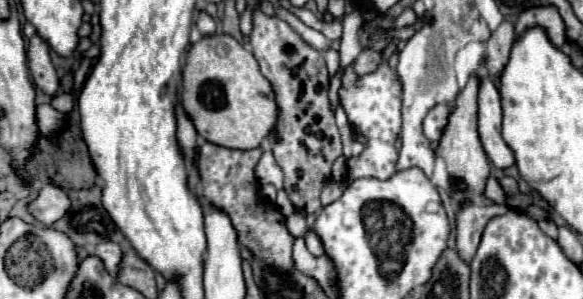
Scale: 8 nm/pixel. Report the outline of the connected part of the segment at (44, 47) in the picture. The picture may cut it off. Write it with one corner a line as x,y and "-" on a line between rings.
36,33
34,37
30,37
30,47
28,47
28,65
30,65
30,73
38,85
38,89
42,89
46,95
54,97
58,95
60,89
60,81
56,75
56,69
50,61
50,53
48,53
48,43

